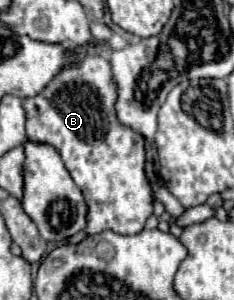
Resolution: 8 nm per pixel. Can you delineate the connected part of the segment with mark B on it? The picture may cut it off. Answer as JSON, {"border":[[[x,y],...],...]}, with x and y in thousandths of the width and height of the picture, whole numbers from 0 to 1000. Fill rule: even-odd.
{"border":[[[363,183],[355,197],[338,197],[321,217],[286,217],[252,250],[235,250],[235,263],[158,317],[158,323],[124,323],[107,330],[107,370],[115,370],[115,457],[141,470],[141,477],[192,477],[192,483],[218,483],[252,503],[286,570],[303,577],[312,603],[329,610],[329,623],[346,630],[355,657],[363,657],[363,677],[380,690],[372,703],[372,757],[363,757],[363,777],[372,783],[406,783],[406,777],[432,777],[432,770],[491,770],[491,777],[517,777],[517,783],[585,783],[594,770],[611,770],[620,757],[620,737],[628,723],[654,710],[654,630],[645,630],[645,610],[620,583],[620,503],[611,503],[611,450],[594,450],[594,437],[560,437],[560,423],[526,423],[509,410],[509,397],[491,397],[491,270],[474,263],[474,210],[432,190],[432,183]]]}

